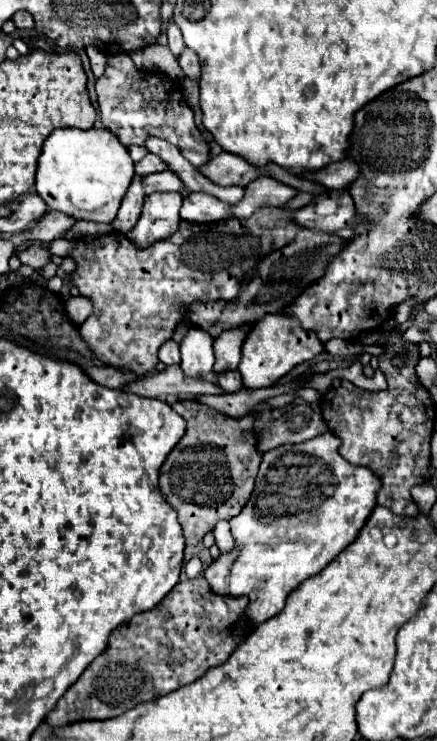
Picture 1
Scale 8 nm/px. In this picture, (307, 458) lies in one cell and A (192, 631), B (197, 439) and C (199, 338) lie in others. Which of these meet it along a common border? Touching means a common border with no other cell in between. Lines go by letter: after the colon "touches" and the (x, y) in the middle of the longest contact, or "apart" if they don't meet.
A: touches (228, 595)
B: touches (252, 488)
C: apart

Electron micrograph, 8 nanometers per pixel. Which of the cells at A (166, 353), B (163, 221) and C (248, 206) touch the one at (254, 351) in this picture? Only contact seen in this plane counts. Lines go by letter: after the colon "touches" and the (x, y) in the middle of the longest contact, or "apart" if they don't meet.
A: apart
B: apart
C: apart

